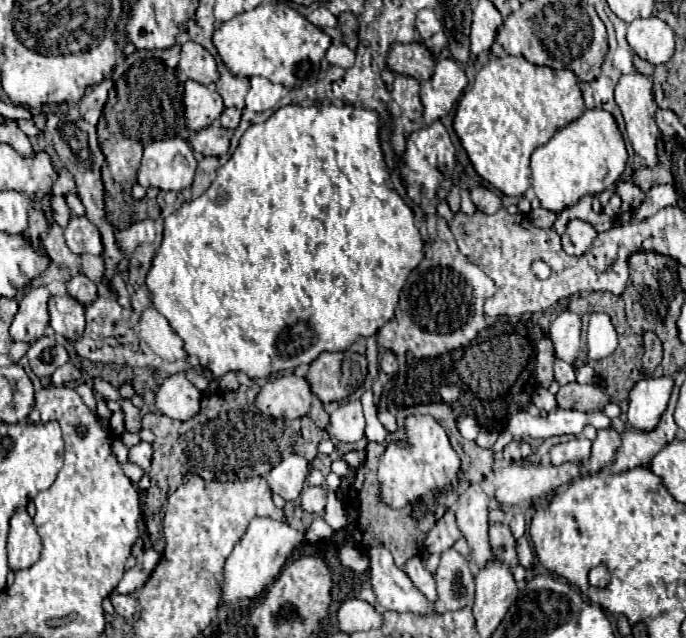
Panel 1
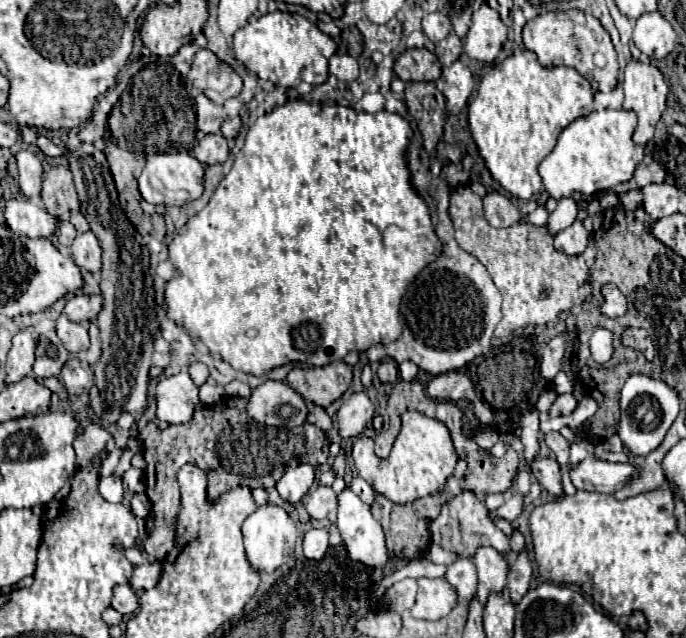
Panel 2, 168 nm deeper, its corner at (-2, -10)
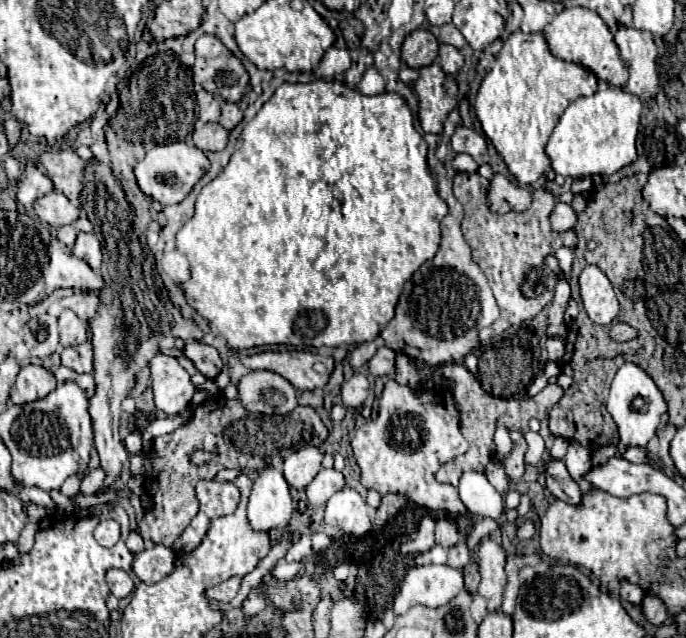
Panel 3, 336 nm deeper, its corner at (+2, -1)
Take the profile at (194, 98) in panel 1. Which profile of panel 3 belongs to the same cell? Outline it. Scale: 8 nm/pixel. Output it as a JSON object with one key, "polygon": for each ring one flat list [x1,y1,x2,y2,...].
{"polygon":[[199,89,197,91,197,105,199,105,199,119,203,123,219,119,219,103,211,93]]}

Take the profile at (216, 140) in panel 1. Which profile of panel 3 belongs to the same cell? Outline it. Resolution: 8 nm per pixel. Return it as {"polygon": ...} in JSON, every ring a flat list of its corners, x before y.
{"polygon":[[205,123,195,127,193,143,201,151,223,151,227,145,227,137,229,137,229,131,219,123]]}

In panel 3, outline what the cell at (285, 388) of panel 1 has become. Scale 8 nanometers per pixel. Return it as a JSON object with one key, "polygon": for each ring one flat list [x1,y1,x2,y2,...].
{"polygon":[[251,371,237,381,239,401,251,413,287,415,297,407,295,387,273,371]]}

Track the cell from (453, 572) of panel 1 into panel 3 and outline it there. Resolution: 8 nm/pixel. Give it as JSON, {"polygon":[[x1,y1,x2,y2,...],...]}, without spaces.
{"polygon":[[457,543,457,545,449,547,447,553,449,553,447,565,455,567,455,569,463,569,471,561,471,555,469,555,469,549,467,549,465,543]]}

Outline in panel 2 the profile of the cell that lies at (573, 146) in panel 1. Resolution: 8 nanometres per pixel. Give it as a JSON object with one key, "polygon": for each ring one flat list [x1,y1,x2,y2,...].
{"polygon":[[601,110,571,122,559,136,553,152,539,164,539,176,551,198,561,200,579,192,593,196,597,192,611,190,613,186,631,180,635,172,633,154,633,130,637,118,629,110]]}

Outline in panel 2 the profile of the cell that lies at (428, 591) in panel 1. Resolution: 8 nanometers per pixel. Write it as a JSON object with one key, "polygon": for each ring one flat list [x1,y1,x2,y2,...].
{"polygon":[[419,578,419,592,417,602,411,608,413,618,423,620,439,620,447,616,453,606,457,604,457,596,451,590,451,586,445,582,445,578]]}

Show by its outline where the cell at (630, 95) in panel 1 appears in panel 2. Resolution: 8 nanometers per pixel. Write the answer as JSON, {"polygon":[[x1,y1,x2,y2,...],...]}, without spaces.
{"polygon":[[631,60,625,66,623,90,623,108,637,114,637,128,633,140,639,146,645,146,653,138,655,124,659,122,661,112,667,107,669,84,663,80,655,64]]}

